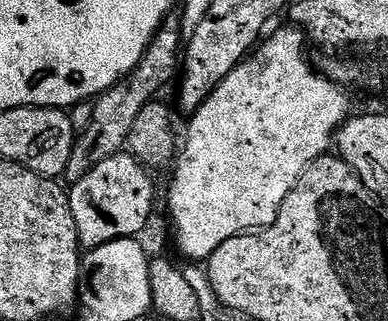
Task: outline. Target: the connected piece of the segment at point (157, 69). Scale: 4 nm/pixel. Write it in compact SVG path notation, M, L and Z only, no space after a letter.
M173 18L167 19L157 36L150 41L149 49L146 50L140 64L133 72L114 85L112 89L98 96L95 101L92 122L88 128L77 135L72 156L68 160L68 168L63 174L69 185L74 185L82 180L98 163L103 163L104 160L121 153L129 143L133 123L140 116L141 109L153 101L159 95L157 93L172 81L174 76L177 77L180 70L180 59L184 54L183 31L181 29L178 31L177 28L180 28L177 19L176 21Z

